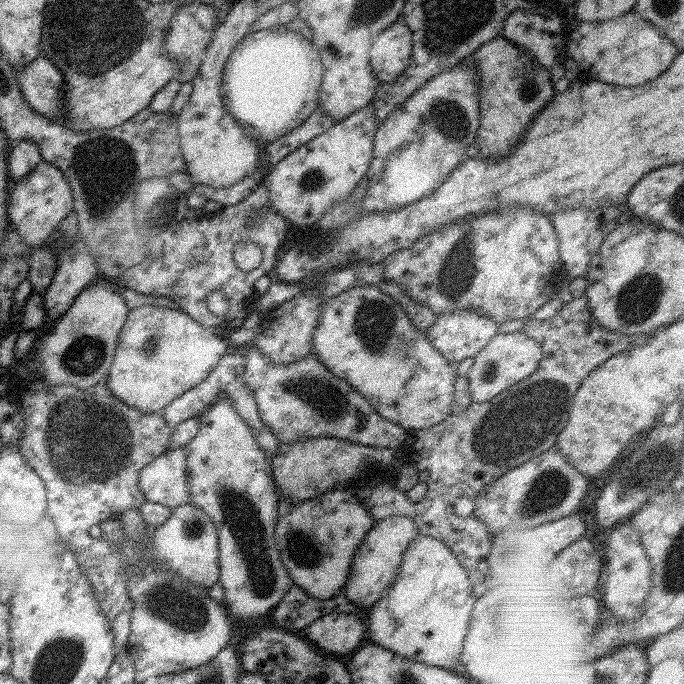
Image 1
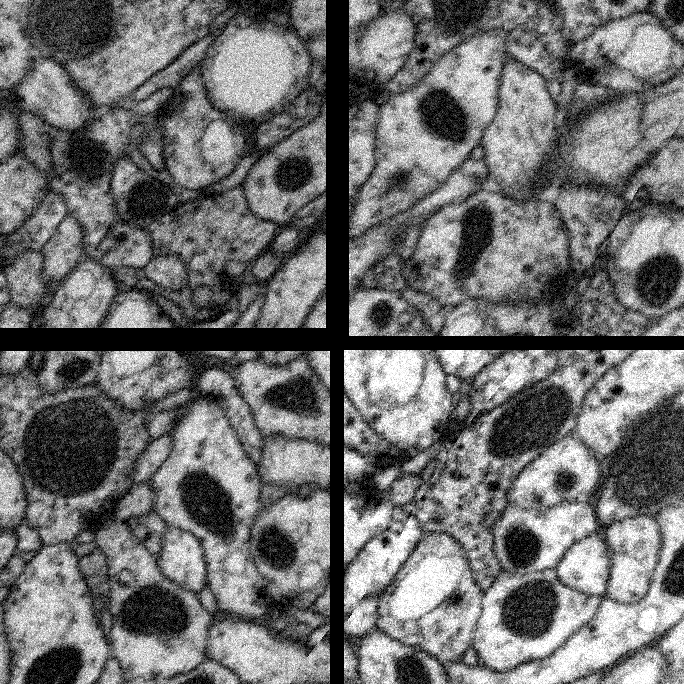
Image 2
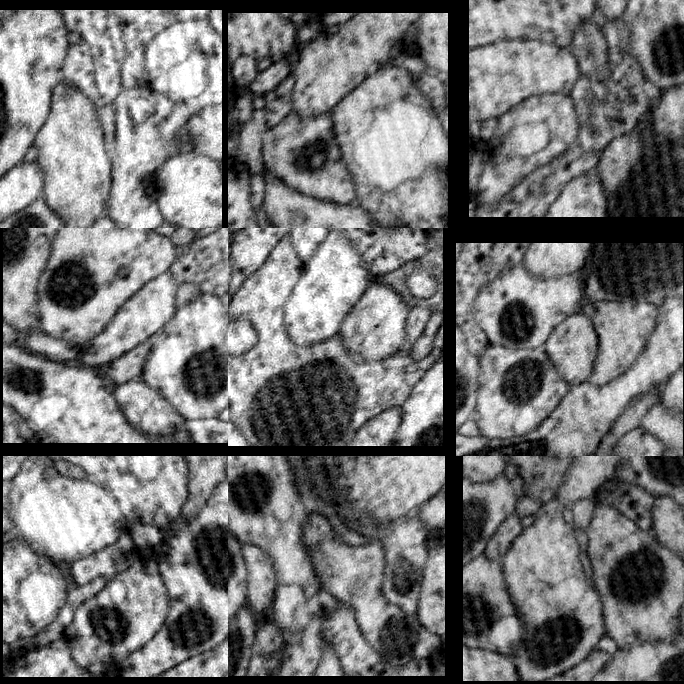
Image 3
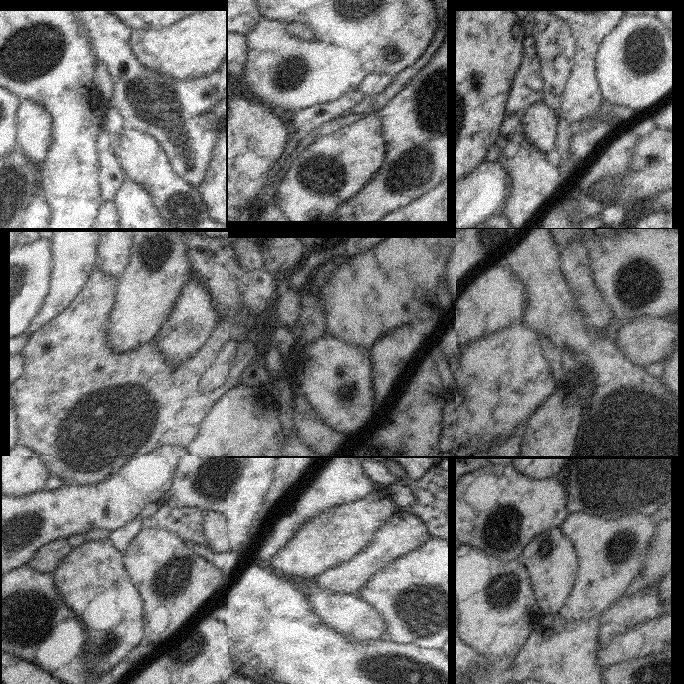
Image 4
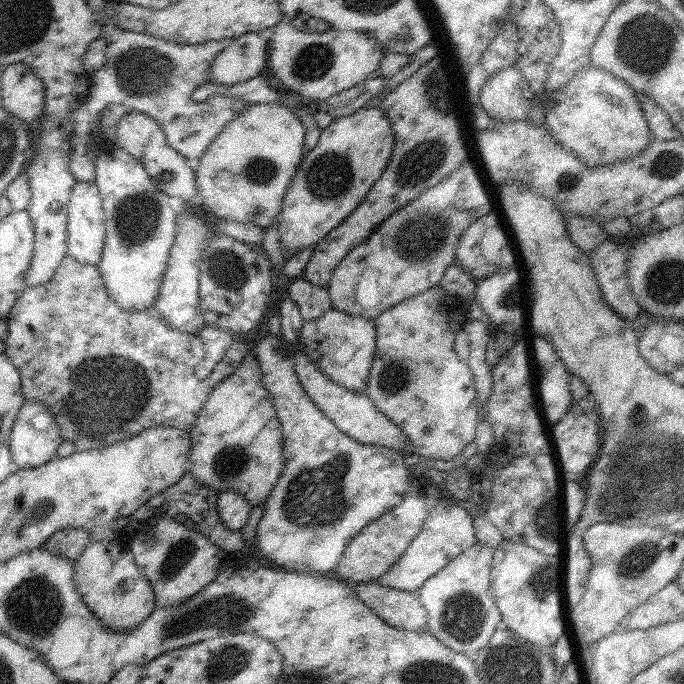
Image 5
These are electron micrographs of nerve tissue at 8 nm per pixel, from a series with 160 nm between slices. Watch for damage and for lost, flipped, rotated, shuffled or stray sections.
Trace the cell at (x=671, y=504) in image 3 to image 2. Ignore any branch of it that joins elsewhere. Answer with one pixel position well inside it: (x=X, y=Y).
(x=181, y=558)

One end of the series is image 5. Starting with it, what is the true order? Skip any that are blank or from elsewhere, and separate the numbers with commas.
5, 4, 3, 2, 1

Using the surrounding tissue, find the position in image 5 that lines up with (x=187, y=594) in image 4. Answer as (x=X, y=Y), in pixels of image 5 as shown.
(x=191, y=587)

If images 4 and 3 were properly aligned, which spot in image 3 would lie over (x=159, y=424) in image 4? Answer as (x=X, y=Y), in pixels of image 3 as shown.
(x=363, y=396)

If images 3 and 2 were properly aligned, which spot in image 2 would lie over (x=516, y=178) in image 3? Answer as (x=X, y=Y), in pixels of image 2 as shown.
(x=508, y=413)

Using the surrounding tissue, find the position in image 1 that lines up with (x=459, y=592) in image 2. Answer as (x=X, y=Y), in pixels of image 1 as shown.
(x=452, y=594)

